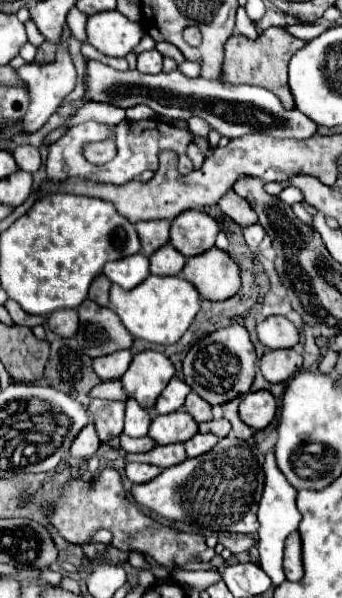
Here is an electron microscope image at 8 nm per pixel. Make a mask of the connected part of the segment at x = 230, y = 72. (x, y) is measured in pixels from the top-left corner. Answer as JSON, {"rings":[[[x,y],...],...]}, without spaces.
{"rings":[[[273,26],[267,28],[265,32],[261,32],[255,40],[241,36],[241,34],[233,34],[227,44],[225,44],[225,62],[223,62],[223,82],[229,84],[251,84],[251,86],[265,86],[267,90],[271,90],[283,106],[293,108],[293,96],[287,84],[287,64],[291,60],[291,56],[301,50],[305,46],[305,40],[299,40],[295,36],[291,36],[285,28]]]}

